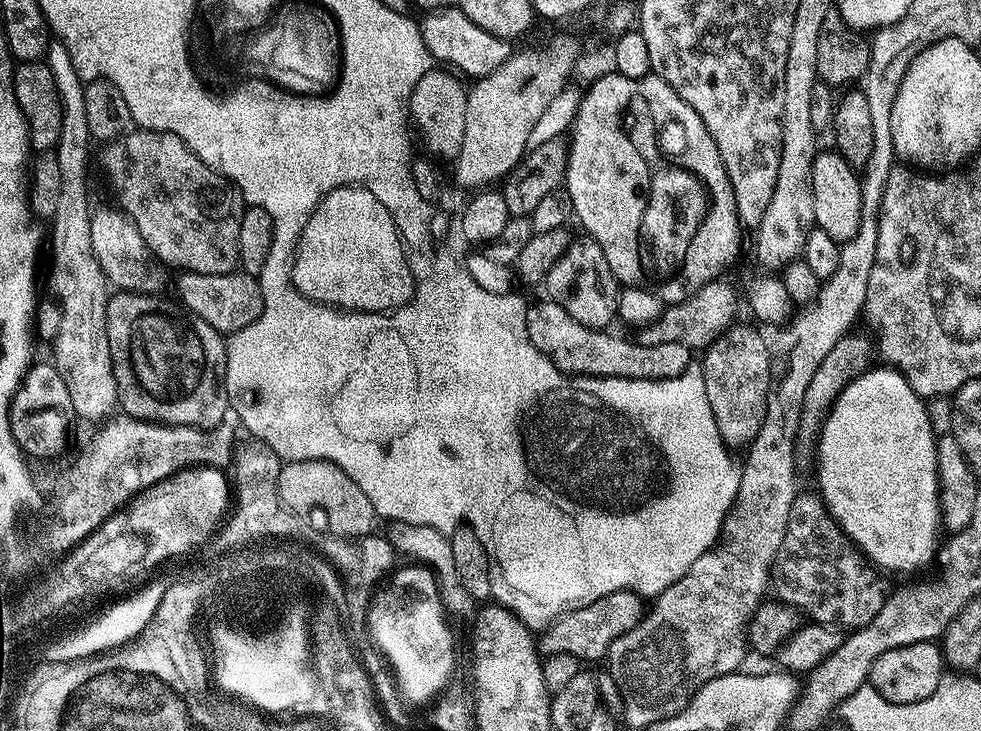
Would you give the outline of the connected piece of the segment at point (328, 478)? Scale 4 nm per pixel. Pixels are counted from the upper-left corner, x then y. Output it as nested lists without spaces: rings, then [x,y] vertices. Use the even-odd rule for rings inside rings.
[[[290,460],[283,463],[283,475],[280,480],[281,496],[292,508],[308,509],[313,505],[328,508],[329,520],[337,532],[357,533],[362,536],[373,535],[372,528],[378,523],[378,517],[370,498],[358,490],[354,482],[342,469],[328,460]]]

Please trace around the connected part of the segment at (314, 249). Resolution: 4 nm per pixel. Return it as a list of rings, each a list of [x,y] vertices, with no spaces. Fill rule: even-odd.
[[[349,186],[336,188],[320,199],[320,205],[310,214],[310,222],[300,229],[300,241],[296,247],[296,261],[292,271],[292,284],[305,298],[315,304],[327,304],[349,312],[383,312],[403,309],[412,303],[416,294],[416,277],[408,265],[408,254],[400,228],[392,217],[392,211],[368,188]]]

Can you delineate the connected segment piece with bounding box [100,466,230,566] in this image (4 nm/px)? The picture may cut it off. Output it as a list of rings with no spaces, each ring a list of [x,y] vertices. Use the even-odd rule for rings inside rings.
[[[184,468],[133,496],[131,500],[136,504],[136,508],[126,508],[126,511],[117,512],[108,519],[108,528],[104,528],[100,536],[108,536],[108,532],[120,532],[120,524],[124,524],[124,518],[127,517],[132,528],[140,528],[140,532],[148,536],[148,556],[144,556],[144,564],[152,566],[152,560],[160,561],[168,552],[180,552],[180,548],[196,544],[196,540],[200,540],[200,536],[205,536],[212,528],[226,495],[230,493],[230,482],[224,475],[219,468]]]

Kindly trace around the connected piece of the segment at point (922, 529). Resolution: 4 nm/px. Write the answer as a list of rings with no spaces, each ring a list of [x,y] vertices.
[[[891,366],[884,368],[869,367],[854,382],[850,382],[838,394],[838,398],[832,404],[832,409],[828,411],[827,418],[824,419],[824,426],[820,429],[818,443],[820,443],[820,488],[819,495],[824,504],[828,507],[829,514],[836,519],[836,525],[847,534],[849,540],[864,553],[865,557],[877,569],[888,572],[912,572],[915,568],[924,568],[928,563],[935,561],[938,556],[938,549],[942,544],[940,538],[940,528],[942,532],[942,503],[940,500],[940,466],[936,457],[936,441],[938,439],[936,431],[932,429],[930,414],[925,397],[920,396],[912,389],[907,377],[899,370]]]

